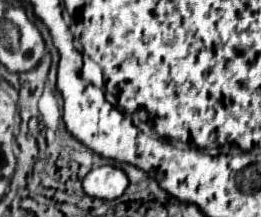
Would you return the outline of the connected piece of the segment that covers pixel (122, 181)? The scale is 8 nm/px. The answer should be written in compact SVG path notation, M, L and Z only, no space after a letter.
M100 166L100 168L90 170L88 176L84 178L84 192L94 198L116 200L126 192L128 184L130 180L122 168Z

